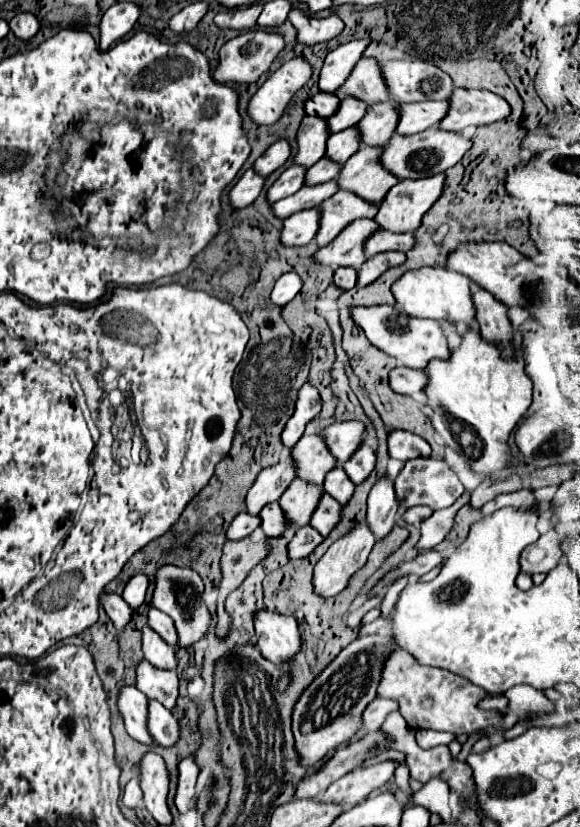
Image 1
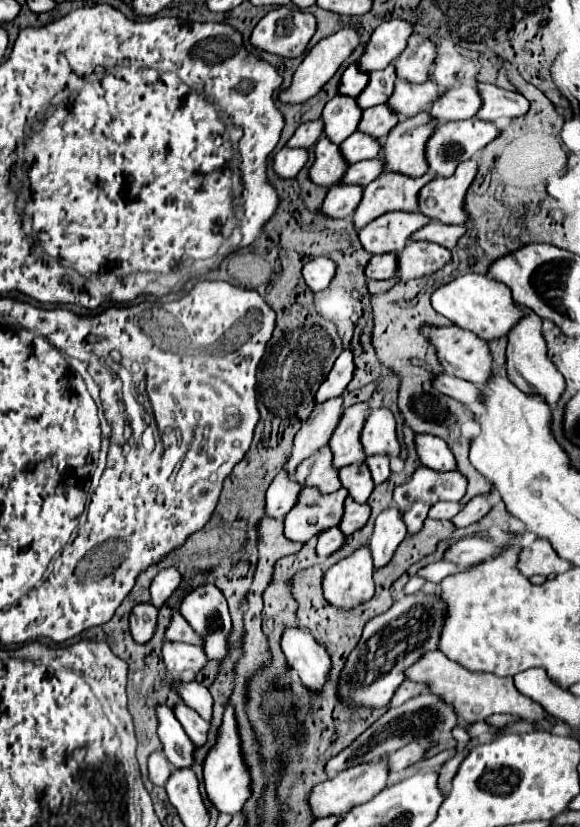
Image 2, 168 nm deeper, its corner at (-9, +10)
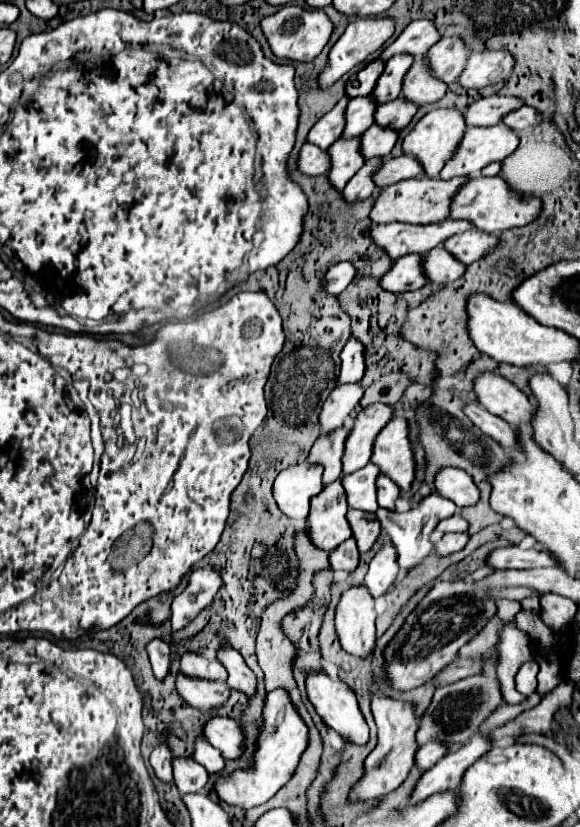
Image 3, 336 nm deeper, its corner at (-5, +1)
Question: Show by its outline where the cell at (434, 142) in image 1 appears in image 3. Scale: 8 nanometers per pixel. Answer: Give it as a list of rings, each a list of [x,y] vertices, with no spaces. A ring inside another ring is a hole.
[[[498,123],[492,127],[468,127],[452,159],[440,171],[440,179],[476,175],[490,161],[502,161],[518,147],[518,135]]]

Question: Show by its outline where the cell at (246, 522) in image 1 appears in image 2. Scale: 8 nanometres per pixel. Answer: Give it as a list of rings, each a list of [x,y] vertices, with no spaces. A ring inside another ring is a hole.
[[[280,472],[266,492],[266,516],[285,518],[297,502],[302,486],[288,474]]]

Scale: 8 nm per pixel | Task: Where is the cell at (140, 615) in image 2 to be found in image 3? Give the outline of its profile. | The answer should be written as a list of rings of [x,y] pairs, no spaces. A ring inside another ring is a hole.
[[[156,637],[156,639],[146,643],[146,653],[148,653],[150,665],[154,669],[154,675],[158,679],[164,679],[164,675],[168,671],[168,665],[170,665],[170,647],[168,647],[168,643],[162,641],[160,637]]]

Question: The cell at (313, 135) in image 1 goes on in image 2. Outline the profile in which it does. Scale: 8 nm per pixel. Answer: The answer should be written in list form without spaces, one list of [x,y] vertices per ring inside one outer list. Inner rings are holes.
[[[334,96],[322,112],[322,120],[326,124],[326,136],[334,144],[342,144],[350,134],[356,132],[358,122],[362,118],[362,108],[356,98],[350,96]]]

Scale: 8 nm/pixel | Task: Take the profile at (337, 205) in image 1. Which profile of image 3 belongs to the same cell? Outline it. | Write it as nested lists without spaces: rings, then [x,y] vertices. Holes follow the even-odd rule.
[[[418,177],[418,179],[404,179],[398,181],[390,187],[384,187],[382,193],[378,195],[378,199],[372,205],[370,211],[370,221],[372,223],[392,223],[392,221],[400,221],[400,223],[440,223],[442,219],[446,219],[448,209],[450,209],[450,195],[454,195],[454,191],[458,191],[458,187],[464,183],[466,179],[450,179],[450,181],[442,181],[442,179],[428,179],[428,177]]]

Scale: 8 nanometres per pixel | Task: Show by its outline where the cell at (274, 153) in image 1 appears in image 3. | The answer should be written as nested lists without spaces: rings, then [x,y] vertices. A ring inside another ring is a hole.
[[[342,97],[342,99],[336,103],[336,107],[334,107],[330,113],[326,113],[326,115],[310,129],[306,141],[312,143],[312,145],[316,145],[316,147],[320,147],[320,149],[330,147],[330,143],[334,143],[334,141],[338,139],[338,135],[342,133],[342,127],[344,127],[342,111],[344,111],[346,103],[348,103],[348,99]]]

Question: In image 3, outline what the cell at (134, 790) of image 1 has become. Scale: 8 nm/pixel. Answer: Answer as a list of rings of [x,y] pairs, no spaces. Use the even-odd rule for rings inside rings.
[[[158,745],[152,755],[150,755],[150,765],[154,769],[154,775],[164,781],[164,783],[170,783],[172,781],[172,767],[170,767],[170,759],[172,759],[172,753],[166,745]]]

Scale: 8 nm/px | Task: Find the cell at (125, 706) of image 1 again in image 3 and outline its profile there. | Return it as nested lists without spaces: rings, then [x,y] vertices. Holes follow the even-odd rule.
[[[174,757],[172,769],[174,769],[174,783],[182,795],[194,791],[200,793],[208,781],[206,769],[198,765],[192,757]]]

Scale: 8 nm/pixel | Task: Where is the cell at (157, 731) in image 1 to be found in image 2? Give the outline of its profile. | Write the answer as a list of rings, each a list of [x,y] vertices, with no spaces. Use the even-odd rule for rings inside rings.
[[[178,704],[174,708],[176,718],[180,720],[180,724],[184,726],[186,734],[190,736],[190,740],[196,746],[204,746],[208,740],[208,732],[210,732],[210,724],[206,720],[202,720],[194,710],[190,710],[186,704]]]

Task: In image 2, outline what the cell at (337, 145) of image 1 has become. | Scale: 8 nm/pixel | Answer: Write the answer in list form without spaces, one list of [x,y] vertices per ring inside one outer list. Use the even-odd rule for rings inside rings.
[[[378,104],[378,106],[364,110],[358,130],[364,134],[370,134],[374,138],[382,138],[398,124],[398,120],[400,120],[398,114],[394,110],[390,110],[388,104]]]

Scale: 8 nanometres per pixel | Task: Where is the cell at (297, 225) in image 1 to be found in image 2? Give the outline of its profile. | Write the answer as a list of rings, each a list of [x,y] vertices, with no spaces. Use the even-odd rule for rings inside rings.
[[[354,184],[332,186],[322,204],[322,212],[330,218],[346,218],[354,214],[358,200],[362,200],[362,190],[364,190],[362,186],[354,186]]]

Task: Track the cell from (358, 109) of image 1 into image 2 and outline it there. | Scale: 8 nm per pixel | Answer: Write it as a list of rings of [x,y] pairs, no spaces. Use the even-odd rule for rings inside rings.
[[[390,64],[388,68],[370,74],[370,82],[364,88],[364,92],[356,98],[360,108],[370,108],[376,104],[384,104],[388,102],[390,94],[394,92],[394,82],[396,82],[396,74],[394,74],[394,66]]]

